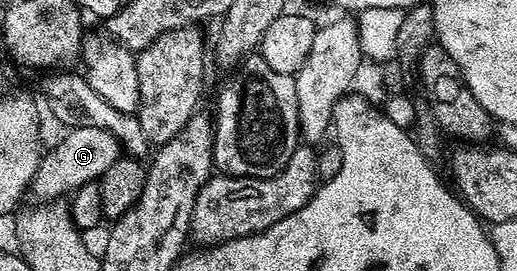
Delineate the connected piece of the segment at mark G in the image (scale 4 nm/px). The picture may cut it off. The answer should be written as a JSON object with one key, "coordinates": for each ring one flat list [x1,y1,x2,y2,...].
{"coordinates":[[79,127,69,129,66,134,50,153,48,150,41,158,33,182,27,190,28,196,33,196,36,200,34,202,56,201,73,194,76,189,83,187,83,183,99,182,103,171,107,171,107,167,111,167,111,163,115,163,123,155,122,142,111,135,111,131,103,131,103,127]]}

